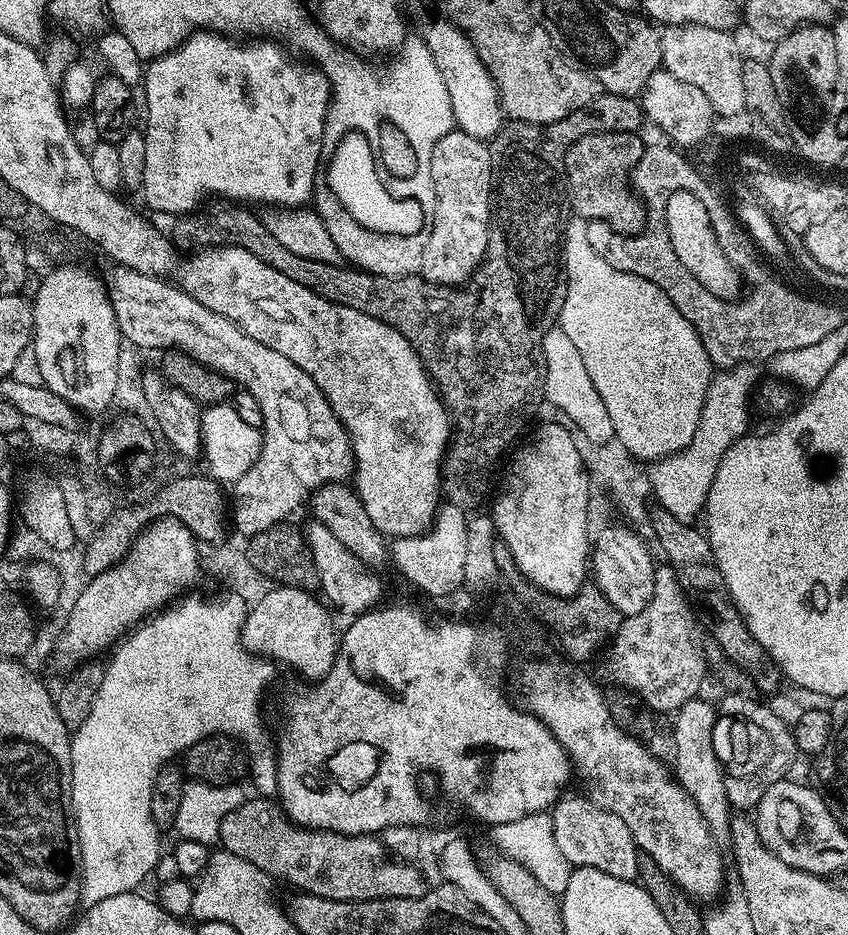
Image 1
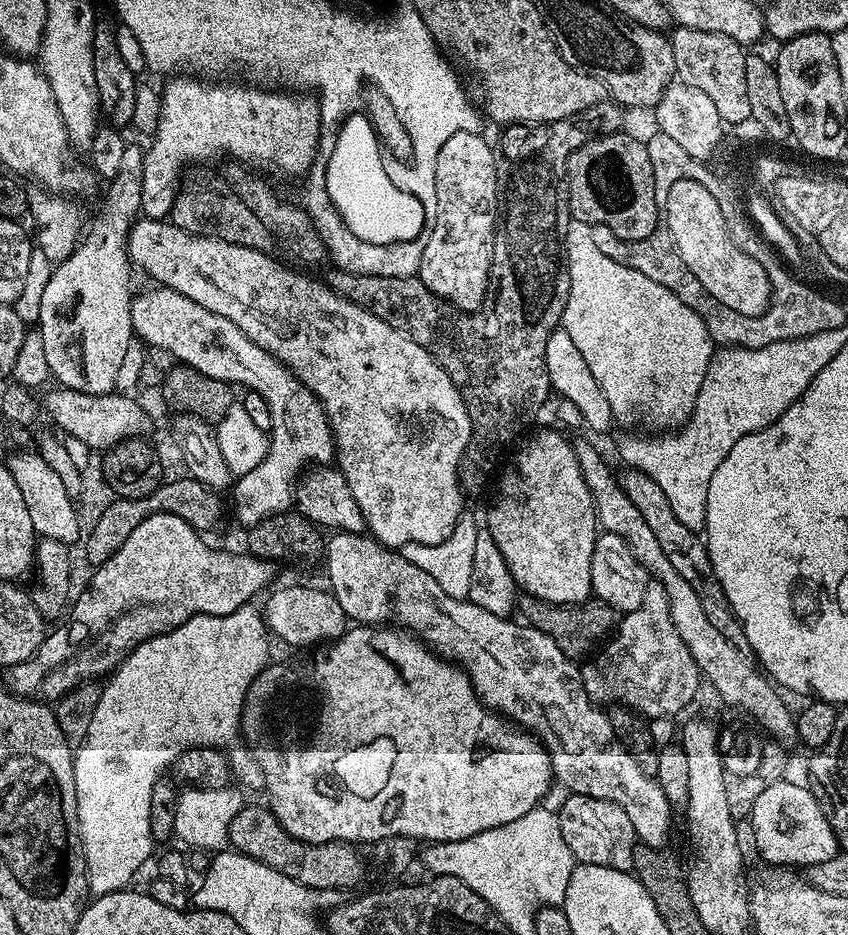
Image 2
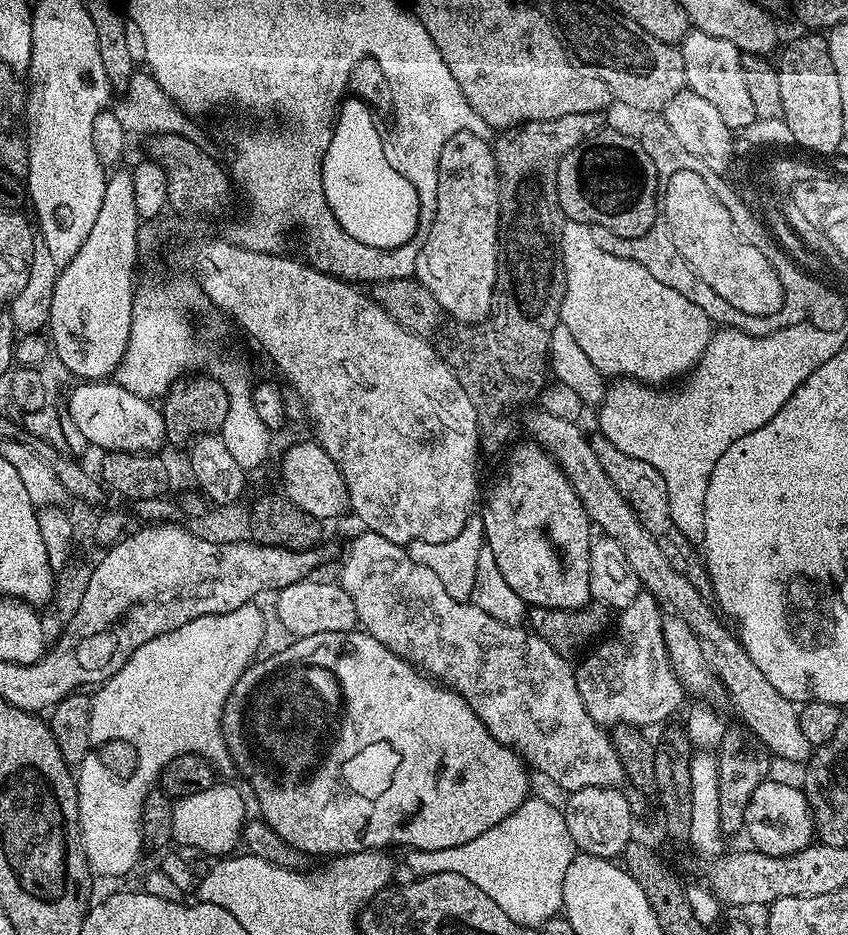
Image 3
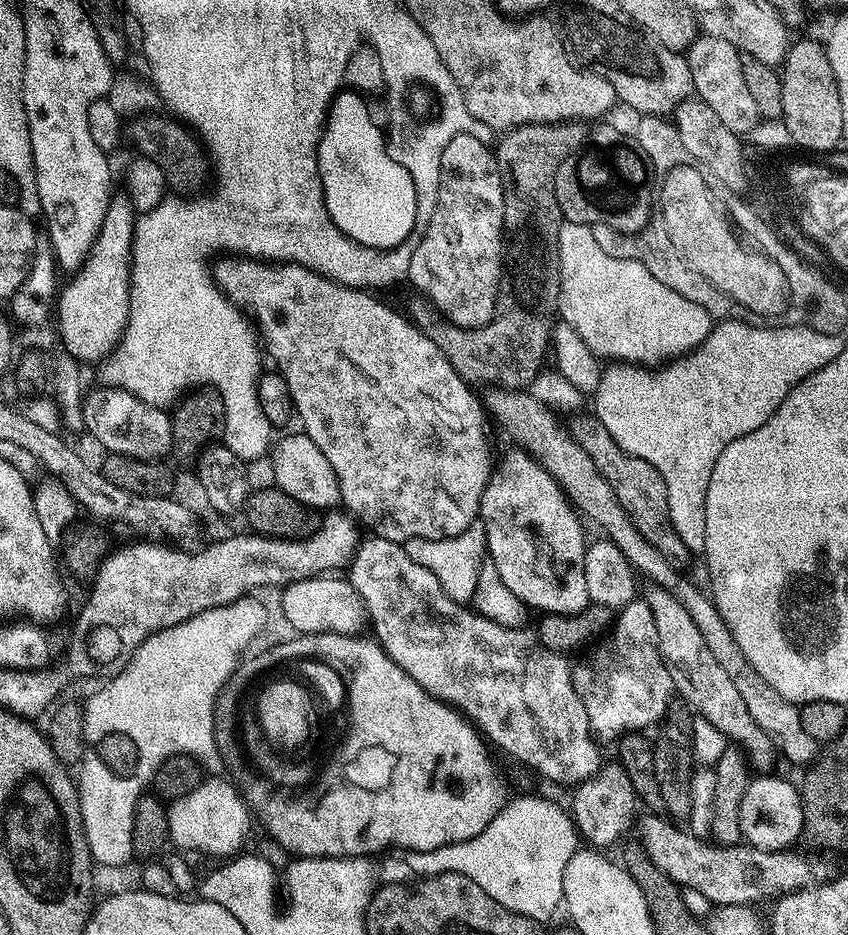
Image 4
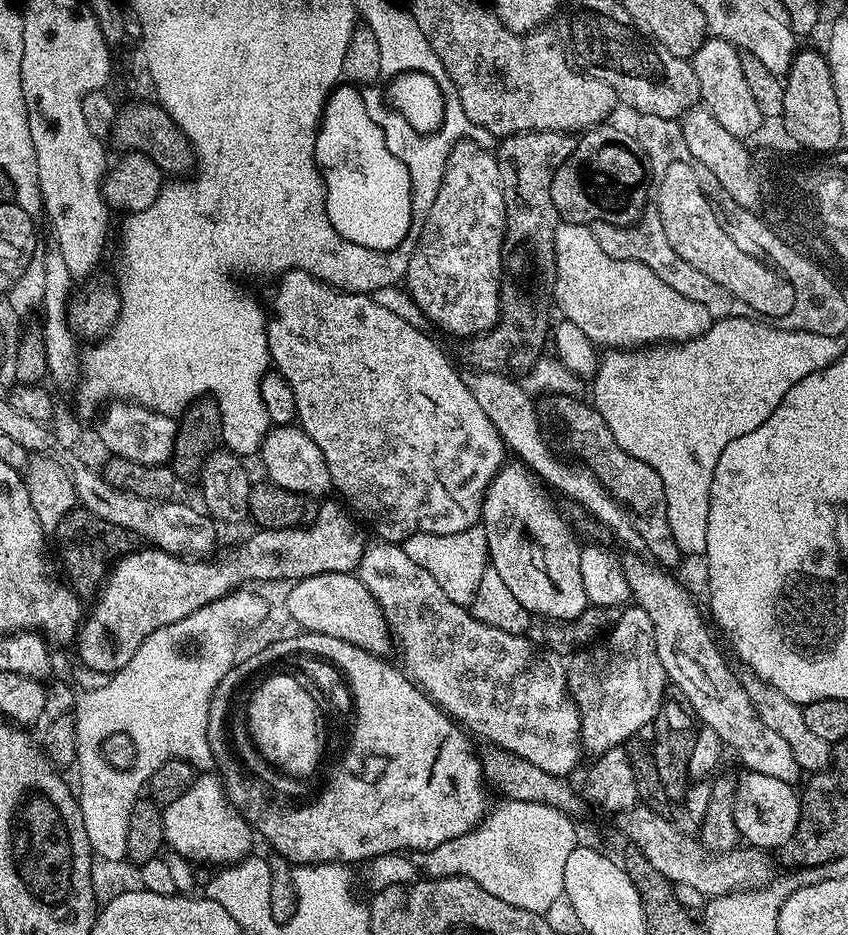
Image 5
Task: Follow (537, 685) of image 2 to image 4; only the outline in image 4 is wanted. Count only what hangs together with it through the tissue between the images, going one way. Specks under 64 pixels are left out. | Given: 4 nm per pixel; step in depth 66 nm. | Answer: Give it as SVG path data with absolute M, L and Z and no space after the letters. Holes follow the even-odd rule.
M369 535L361 539L350 561L351 568L351 586L364 604L367 623L376 631L376 643L418 686L459 708L489 745L497 744L506 755L556 784L579 786L601 775L598 740L586 718L580 692L574 690L573 665L568 664L567 655L542 646L535 631L498 626L498 622L490 622L471 607L454 602L426 566L418 566L409 558L403 544Z

